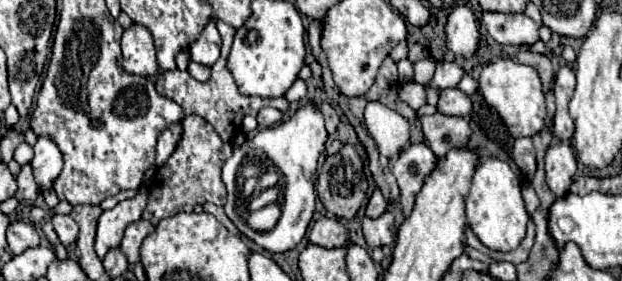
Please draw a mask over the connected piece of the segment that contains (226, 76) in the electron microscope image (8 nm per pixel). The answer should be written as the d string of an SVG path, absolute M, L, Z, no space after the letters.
M215 21L217 23L217 29L219 29L219 35L221 35L221 57L219 61L213 65L213 71L211 71L211 79L207 83L199 83L195 81L187 71L181 73L179 69L173 69L173 71L163 71L159 77L157 77L157 91L175 101L177 105L181 105L181 109L185 111L185 115L191 115L191 113L197 113L199 117L203 117L205 121L209 121L215 131L219 133L219 137L225 141L225 143L231 143L233 141L233 133L241 129L241 121L243 117L249 113L249 115L257 115L259 107L263 105L271 105L271 107L277 107L279 111L285 111L289 107L289 101L285 101L285 97L279 97L279 99L261 99L261 97L247 97L247 95L241 95L235 81L233 81L233 75L231 71L227 69L227 57L229 57L229 49L231 49L231 43L233 43L233 37L235 37L235 29L225 25L223 21Z

